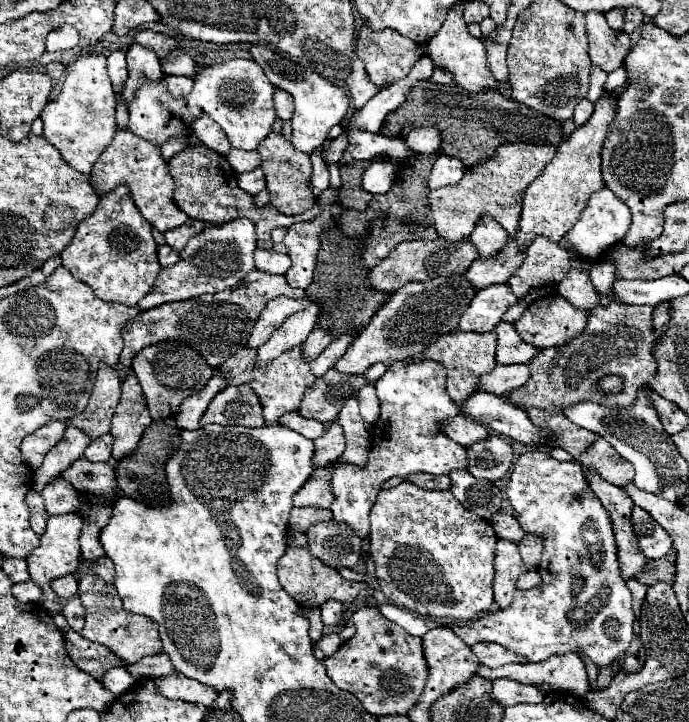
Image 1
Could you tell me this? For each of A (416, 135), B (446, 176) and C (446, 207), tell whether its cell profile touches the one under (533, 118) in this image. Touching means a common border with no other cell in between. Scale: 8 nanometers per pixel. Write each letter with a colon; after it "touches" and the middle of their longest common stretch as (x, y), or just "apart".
A: touches (428, 126)
B: touches (455, 157)
C: touches (513, 142)

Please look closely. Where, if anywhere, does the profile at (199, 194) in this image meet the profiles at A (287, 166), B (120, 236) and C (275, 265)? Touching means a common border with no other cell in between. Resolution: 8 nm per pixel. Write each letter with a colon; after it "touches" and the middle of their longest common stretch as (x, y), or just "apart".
A: touches (291, 215)
B: apart
C: touches (264, 248)

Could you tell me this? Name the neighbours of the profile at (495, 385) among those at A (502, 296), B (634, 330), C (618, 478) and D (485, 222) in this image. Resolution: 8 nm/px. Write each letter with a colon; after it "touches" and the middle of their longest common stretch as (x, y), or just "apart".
A: apart
B: touches (527, 380)
C: apart
D: apart

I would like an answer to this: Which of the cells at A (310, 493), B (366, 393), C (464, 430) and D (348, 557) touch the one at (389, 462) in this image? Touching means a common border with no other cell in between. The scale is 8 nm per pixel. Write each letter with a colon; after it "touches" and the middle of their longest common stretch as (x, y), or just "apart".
A: touches (330, 486)
B: touches (379, 404)
C: touches (447, 435)
D: touches (351, 527)

